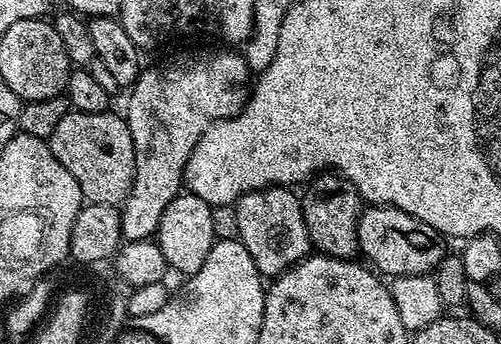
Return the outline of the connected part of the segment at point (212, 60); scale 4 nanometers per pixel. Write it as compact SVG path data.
M229 52L233 54L217 54L209 58L203 58L189 64L181 64L179 66L171 66L169 68L149 68L142 69L140 76L136 79L133 85L130 87L129 100L127 102L127 112L125 111L125 119L128 127L131 128L132 144L135 145L135 164L136 174L133 177L133 186L131 192L128 194L125 201L121 206L121 234L126 241L133 241L135 239L150 239L157 230L158 222L162 218L163 210L165 210L167 204L170 203L176 194L180 193L184 183L184 172L187 164L187 160L190 159L191 152L194 151L195 144L199 142L199 137L203 136L203 132L207 128L217 122L219 119L227 119L233 115L237 115L245 106L245 102L248 98L248 91L251 84L251 71L246 64L242 55L235 52Z

